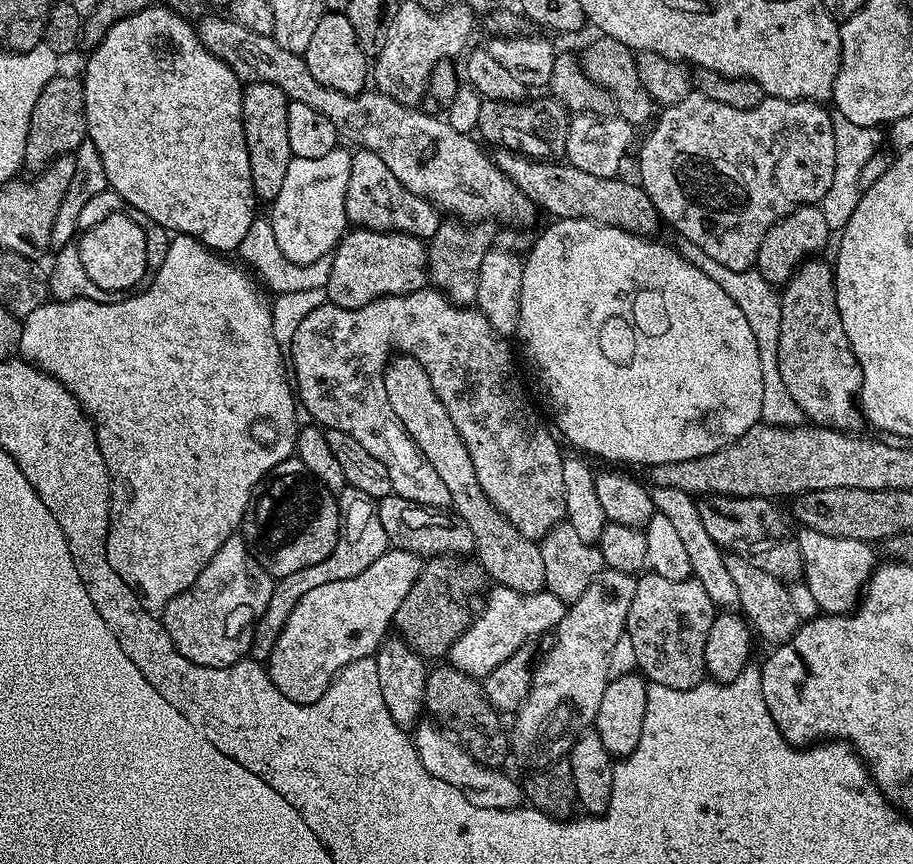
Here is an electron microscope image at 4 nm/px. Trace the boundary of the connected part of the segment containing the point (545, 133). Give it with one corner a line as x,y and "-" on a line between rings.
482,99
475,131
481,141
489,140
496,148
508,148
529,156
531,160
559,161
566,150
566,134
570,113
554,99
529,102

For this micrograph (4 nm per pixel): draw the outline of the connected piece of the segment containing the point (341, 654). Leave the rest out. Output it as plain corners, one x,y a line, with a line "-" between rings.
389,547
362,574
317,586
301,599
286,620
285,632
320,632
320,692
328,676
344,662
353,664
375,657
393,627
402,598
418,582
425,561
410,550

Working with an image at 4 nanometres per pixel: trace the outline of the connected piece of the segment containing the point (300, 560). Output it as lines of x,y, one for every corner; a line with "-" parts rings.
289,458
278,462
256,484
255,490
244,511
242,535
252,557
274,578
294,574
294,570
306,570
314,562
327,558
340,537
340,502
330,490
326,490
306,470
301,460

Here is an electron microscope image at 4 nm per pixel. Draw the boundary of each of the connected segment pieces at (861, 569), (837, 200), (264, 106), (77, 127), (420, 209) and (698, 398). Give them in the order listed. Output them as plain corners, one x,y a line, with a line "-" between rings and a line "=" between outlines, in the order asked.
805,527
796,532
796,541
798,550
802,550
802,581
814,594
819,611
824,614
851,612
859,604
868,579
878,567
878,559
872,553
873,545
867,540
831,536
=
839,114
833,117
832,124
835,138
834,177
827,194
821,200
820,207
828,228
840,232
850,220
851,214
854,214
854,209
860,201
861,191
874,186
878,178
886,174
895,160
895,155
886,150
877,152
882,140
884,142
883,131
878,126
859,126
=
254,82
243,85
242,118
246,134
246,150
250,158
250,178
252,191
260,202
270,202
278,198
278,190
282,190
282,181
286,178
286,169
290,166
293,154
290,150
290,137
286,130
286,110
289,98
278,90
278,86
270,86
270,82
=
65,74
56,75
46,82
38,102
34,102
34,114
30,114
30,130
26,134
24,168
39,174
60,156
75,153
88,134
88,123
84,117
84,86
79,79
=
367,150
352,152
350,162
350,186
346,186
346,214
349,225
369,228
379,232
408,232
425,242
431,240
442,222
442,213
426,198
406,190
394,174
390,174
386,162
378,154
=
553,219
551,223
533,242
528,256
523,257
518,337
524,343
523,363
524,360
528,363
528,372
537,390
544,395
552,411
551,423
561,437
564,435
574,447
581,448
576,449
581,453
589,452
584,453
589,457
601,456
604,460
651,466
666,462
686,462
686,458
702,458
702,454
714,454
714,450
722,450
722,446
742,438
750,426
761,423
762,365
758,363
758,342
734,298
730,298
730,294
726,294
726,290
722,290
714,278
702,274
702,270
684,259
671,243
659,244
659,239
635,236
633,232
589,220

